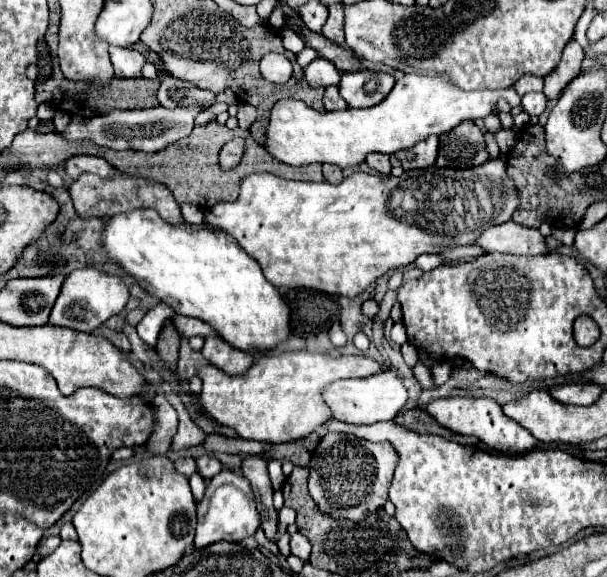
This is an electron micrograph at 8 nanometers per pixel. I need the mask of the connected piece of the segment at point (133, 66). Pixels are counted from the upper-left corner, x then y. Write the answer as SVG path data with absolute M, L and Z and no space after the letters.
M109 47L109 55L115 67L115 77L125 77L125 79L137 77L143 65L147 63L139 51L129 47Z

